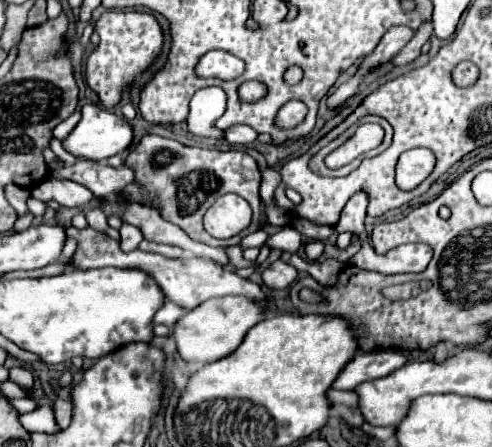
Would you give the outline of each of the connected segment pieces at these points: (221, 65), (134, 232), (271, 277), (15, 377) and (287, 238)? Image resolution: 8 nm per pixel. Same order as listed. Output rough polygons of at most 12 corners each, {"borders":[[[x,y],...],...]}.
{"borders":[[[210,50],[196,66],[198,76],[234,80],[244,62],[224,50]],[[122,224],[120,246],[124,252],[144,240],[140,228]],[[276,260],[262,272],[270,290],[284,290],[298,272],[290,264]],[[22,366],[10,370],[10,380],[32,390],[34,376]],[[284,226],[282,232],[266,240],[286,252],[298,252],[300,232]]]}

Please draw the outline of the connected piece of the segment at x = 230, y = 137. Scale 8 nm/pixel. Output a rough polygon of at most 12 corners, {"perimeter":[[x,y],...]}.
{"perimeter":[[232,126],[226,130],[230,144],[250,144],[256,132],[250,126]]}

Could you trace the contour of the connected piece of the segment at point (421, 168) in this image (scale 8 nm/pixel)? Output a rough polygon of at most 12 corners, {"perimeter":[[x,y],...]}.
{"perimeter":[[414,148],[398,158],[396,184],[416,188],[434,168],[434,154]]}

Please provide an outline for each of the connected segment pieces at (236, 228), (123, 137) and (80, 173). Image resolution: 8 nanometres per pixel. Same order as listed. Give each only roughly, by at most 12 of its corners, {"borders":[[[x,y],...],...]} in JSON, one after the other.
{"borders":[[[226,194],[204,216],[214,238],[230,238],[252,222],[238,194]],[[84,104],[62,140],[74,158],[106,160],[132,142],[132,126]],[[78,160],[54,170],[94,196],[116,196],[132,182],[132,170]]]}

